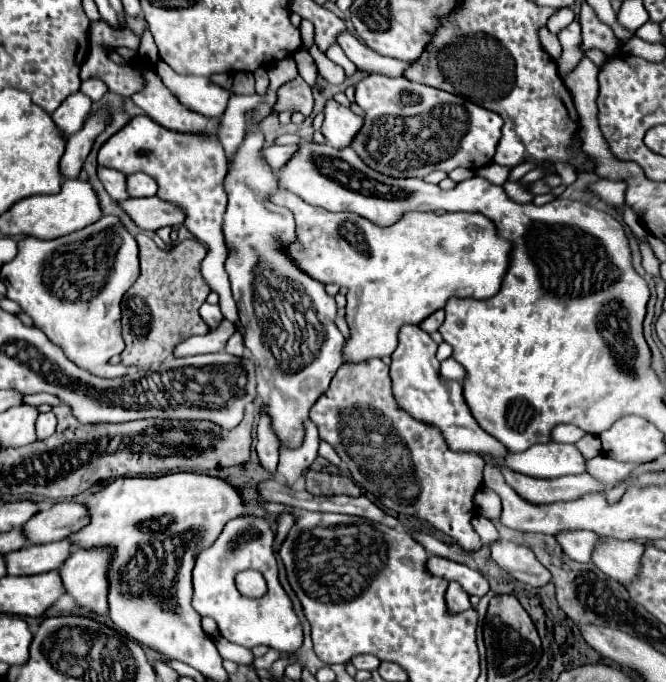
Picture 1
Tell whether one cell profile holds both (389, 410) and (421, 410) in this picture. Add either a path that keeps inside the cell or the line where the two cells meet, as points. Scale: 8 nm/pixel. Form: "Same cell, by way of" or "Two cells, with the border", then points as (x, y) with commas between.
Two cells, with the border (390, 371), (393, 395), (399, 407), (404, 409), (404, 412), (409, 413), (411, 417), (414, 417), (414, 420), (439, 428), (446, 442)

